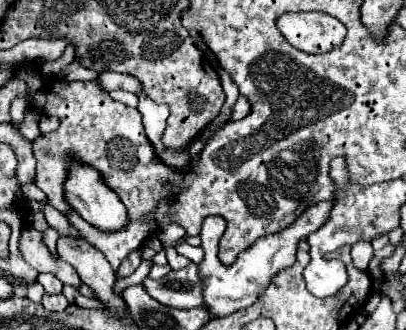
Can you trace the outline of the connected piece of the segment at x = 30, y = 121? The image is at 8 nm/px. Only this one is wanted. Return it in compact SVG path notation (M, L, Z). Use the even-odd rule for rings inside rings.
M26 110L26 120L22 122L22 126L20 126L20 132L30 140L30 142L34 142L38 136L41 135L39 125L37 122L38 118L38 110Z

